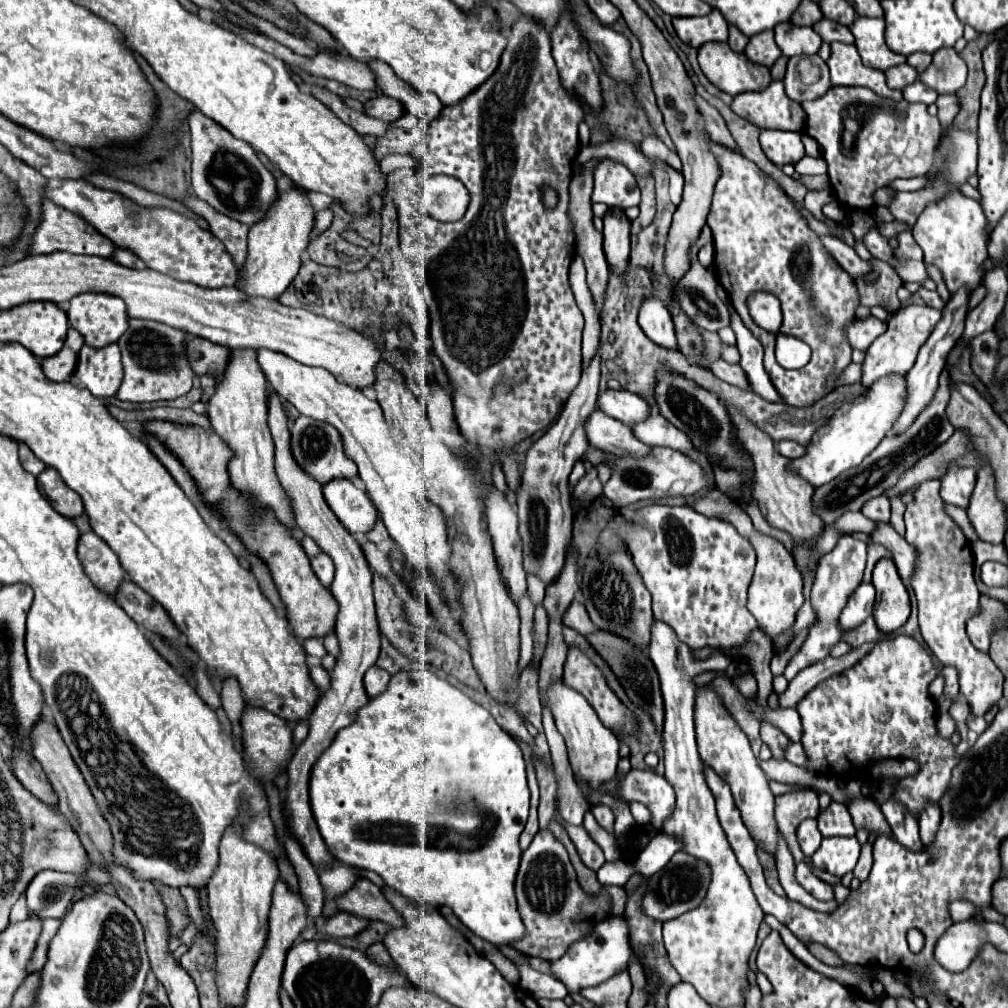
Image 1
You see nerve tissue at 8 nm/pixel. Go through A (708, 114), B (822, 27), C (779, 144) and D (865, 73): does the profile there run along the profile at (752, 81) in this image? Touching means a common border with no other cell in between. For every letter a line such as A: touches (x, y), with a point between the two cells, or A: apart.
A: apart
B: apart
C: apart
D: apart

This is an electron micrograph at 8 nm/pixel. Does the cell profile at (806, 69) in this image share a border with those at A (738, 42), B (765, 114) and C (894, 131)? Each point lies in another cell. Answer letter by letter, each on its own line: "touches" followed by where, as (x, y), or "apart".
A: apart
B: touches (788, 96)
C: touches (817, 98)

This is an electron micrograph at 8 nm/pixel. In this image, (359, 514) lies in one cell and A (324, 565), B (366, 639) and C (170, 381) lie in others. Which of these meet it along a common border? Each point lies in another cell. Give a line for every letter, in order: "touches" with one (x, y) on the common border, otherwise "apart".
A: apart
B: touches (333, 511)
C: apart

